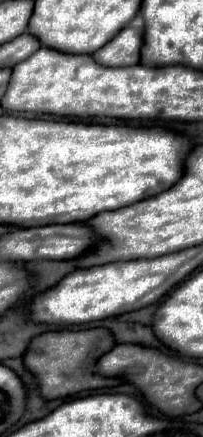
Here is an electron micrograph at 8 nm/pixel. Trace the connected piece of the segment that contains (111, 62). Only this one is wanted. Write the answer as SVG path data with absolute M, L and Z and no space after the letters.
M127 26L103 48L99 48L99 52L93 54L93 58L107 66L131 66L139 64L141 48L143 48L143 30Z

